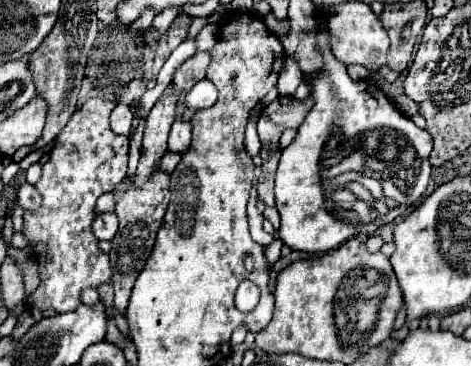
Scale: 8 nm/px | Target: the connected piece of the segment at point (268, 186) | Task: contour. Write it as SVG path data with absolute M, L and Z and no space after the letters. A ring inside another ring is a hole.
M278 97L272 105L266 105L260 119L258 119L258 135L262 139L262 179L258 181L258 197L268 205L274 207L274 173L280 161L278 139L284 129L300 127L306 119L308 111L312 109L312 97L304 101L296 101L294 97Z

